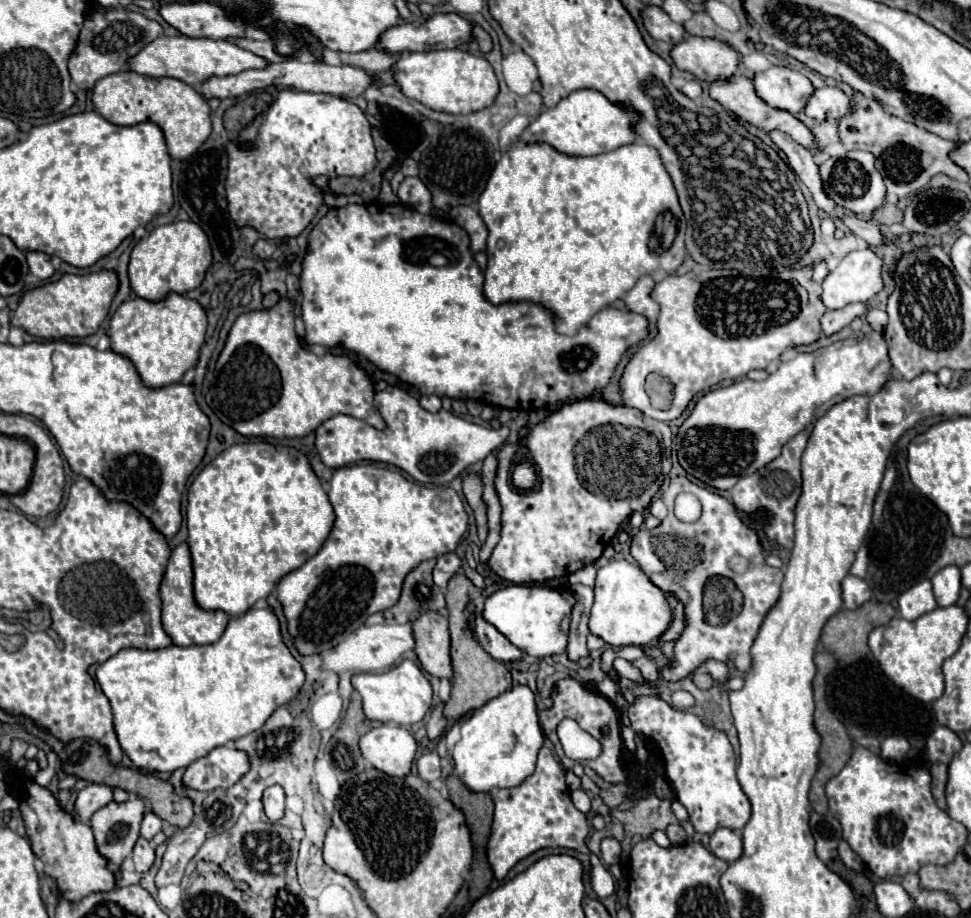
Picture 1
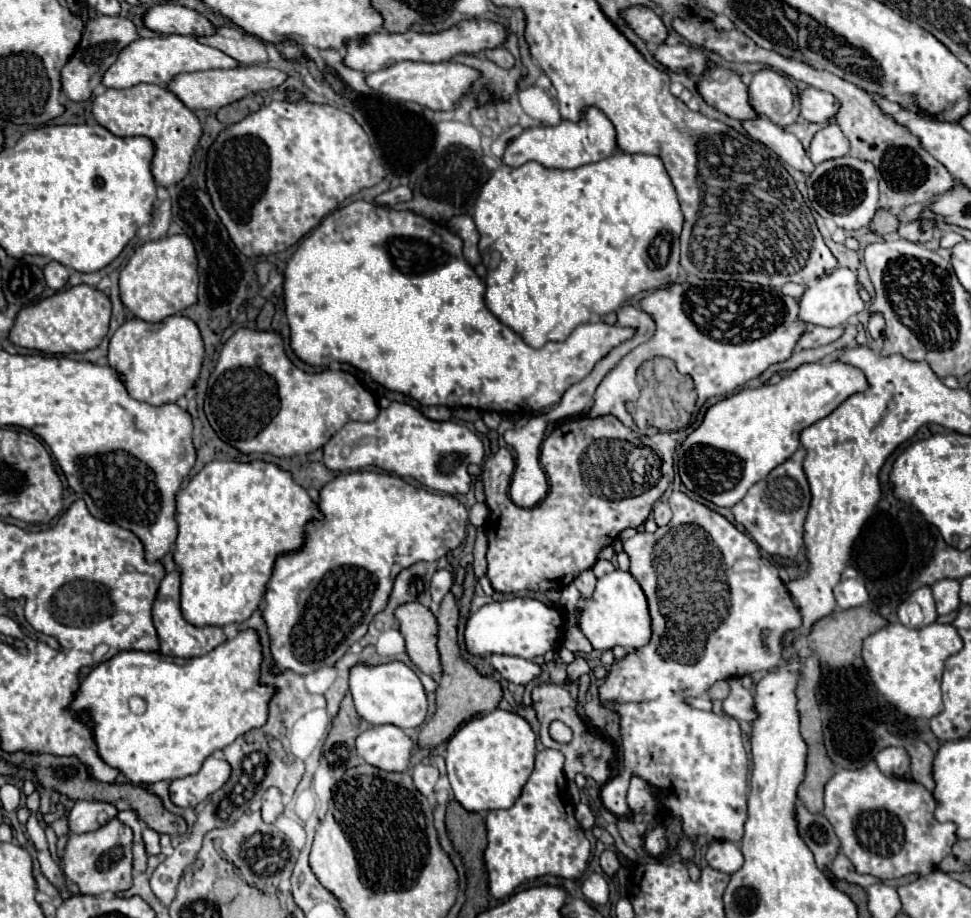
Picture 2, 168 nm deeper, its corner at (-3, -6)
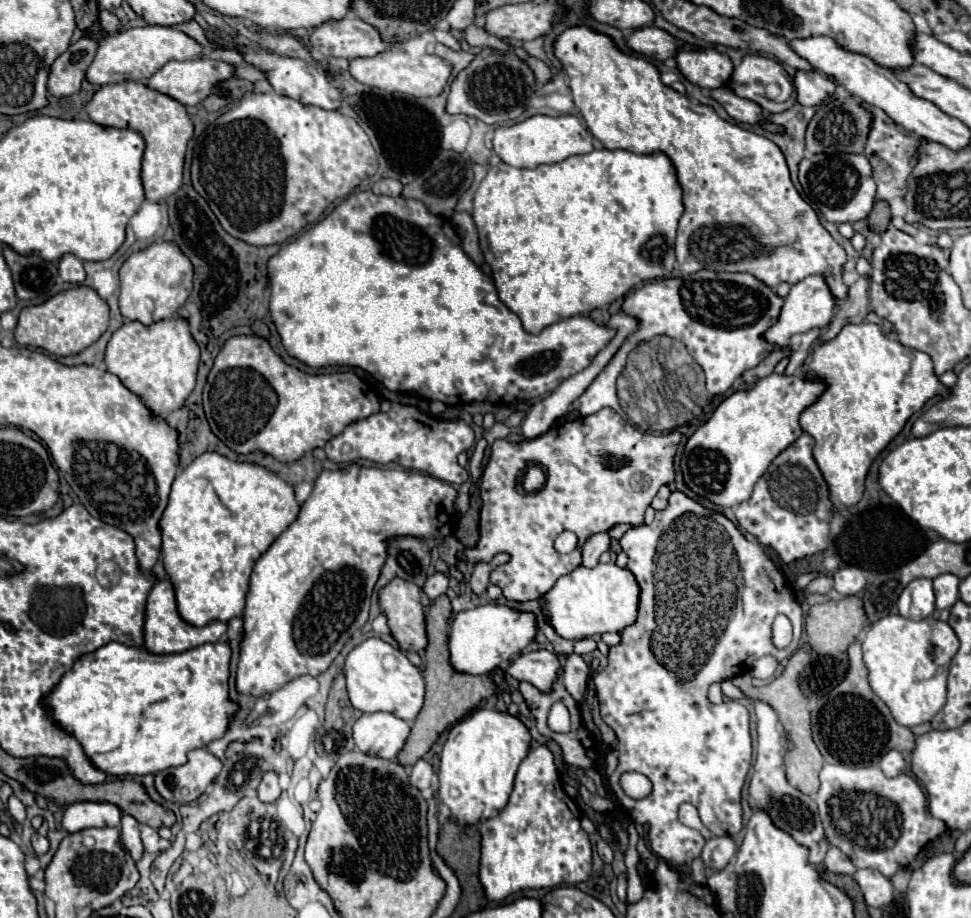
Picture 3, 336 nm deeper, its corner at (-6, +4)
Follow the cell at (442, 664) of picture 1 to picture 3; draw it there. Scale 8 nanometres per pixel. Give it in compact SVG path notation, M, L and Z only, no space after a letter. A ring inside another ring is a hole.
M394 578L378 592L378 602L398 646L422 652L426 648L426 628L420 588L408 580Z

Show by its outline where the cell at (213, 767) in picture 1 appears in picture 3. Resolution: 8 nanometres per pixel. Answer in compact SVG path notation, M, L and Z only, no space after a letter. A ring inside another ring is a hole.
M204 748L188 754L188 762L176 768L166 768L154 774L154 786L164 800L176 804L194 802L214 782L222 764Z

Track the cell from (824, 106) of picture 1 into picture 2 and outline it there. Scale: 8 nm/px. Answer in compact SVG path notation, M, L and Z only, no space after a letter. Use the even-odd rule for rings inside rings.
M807 88L799 92L799 98L801 98L801 116L807 122L825 124L839 110L839 102L835 102L835 96L817 88Z

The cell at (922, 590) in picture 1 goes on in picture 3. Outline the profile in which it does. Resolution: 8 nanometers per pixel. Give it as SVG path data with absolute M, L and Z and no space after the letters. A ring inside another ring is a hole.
M916 578L906 586L902 596L898 598L898 610L904 610L904 616L908 616L910 608L920 610L920 618L926 618L934 612L932 580Z

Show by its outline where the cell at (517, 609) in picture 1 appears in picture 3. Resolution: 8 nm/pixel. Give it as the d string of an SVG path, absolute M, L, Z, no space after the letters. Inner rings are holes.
M484 604L472 610L458 612L448 630L448 650L450 664L456 672L480 676L498 668L502 662L518 656L536 636L536 618L534 614L524 614L510 610L500 604Z

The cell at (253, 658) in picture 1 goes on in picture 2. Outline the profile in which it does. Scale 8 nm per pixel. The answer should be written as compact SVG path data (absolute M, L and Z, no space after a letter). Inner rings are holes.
M241 630L233 640L223 642L201 658L173 658L161 652L119 652L115 658L99 664L81 682L79 694L75 696L73 708L77 712L89 710L89 726L95 730L95 742L99 756L121 770L133 784L153 784L159 780L185 778L199 772L205 758L215 750L223 750L239 736L253 728L263 728L269 716L269 702L277 688L261 684L261 662L263 650L257 630ZM141 696L147 702L143 714L129 710L129 698Z

